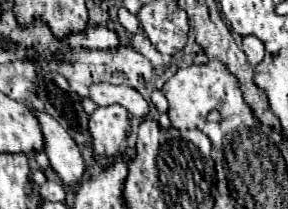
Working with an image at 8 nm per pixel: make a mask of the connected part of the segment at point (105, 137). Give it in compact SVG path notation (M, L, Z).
M122 105L98 107L88 121L94 153L102 157L114 157L122 147L128 129L130 129L128 111Z

